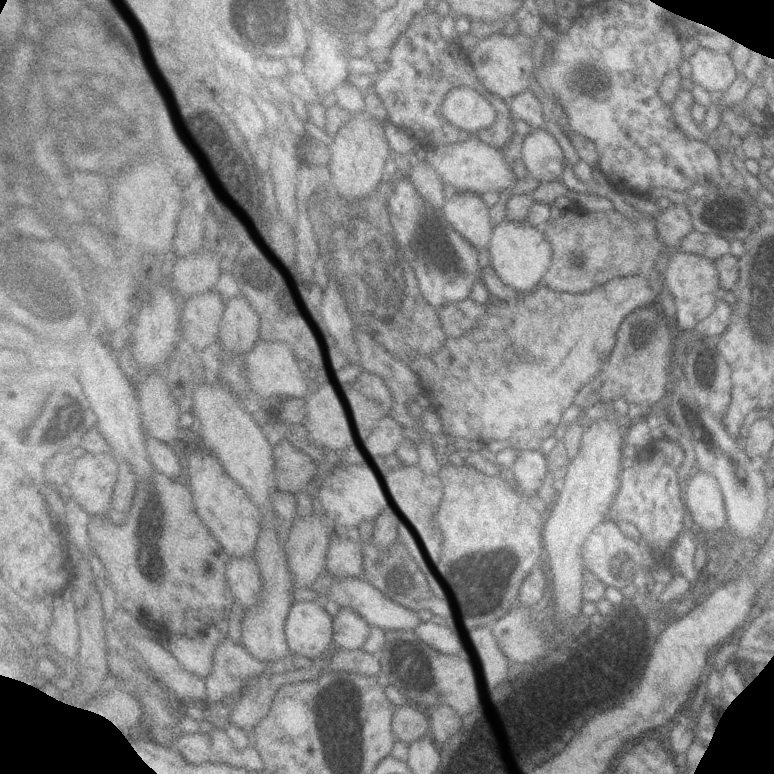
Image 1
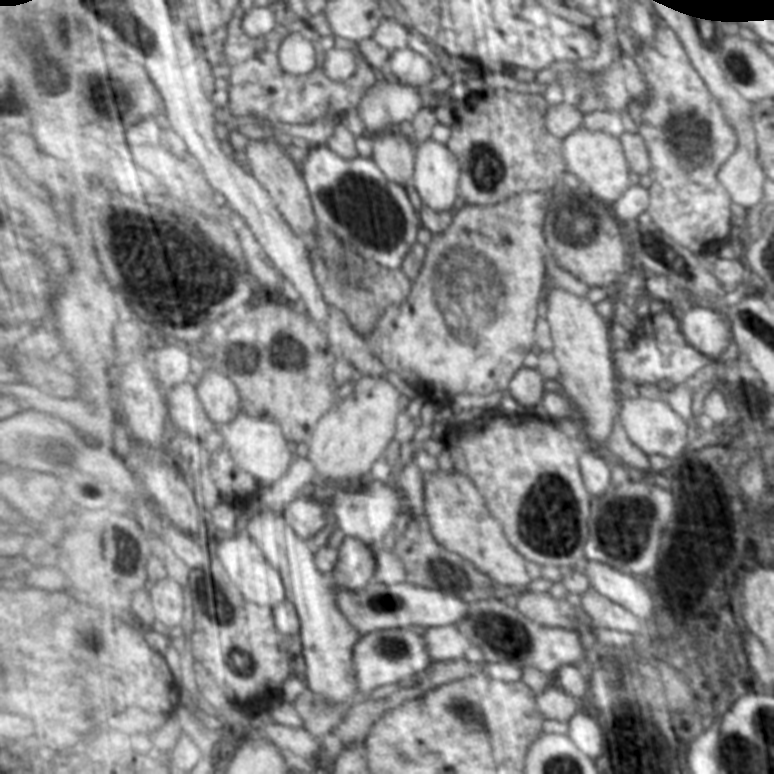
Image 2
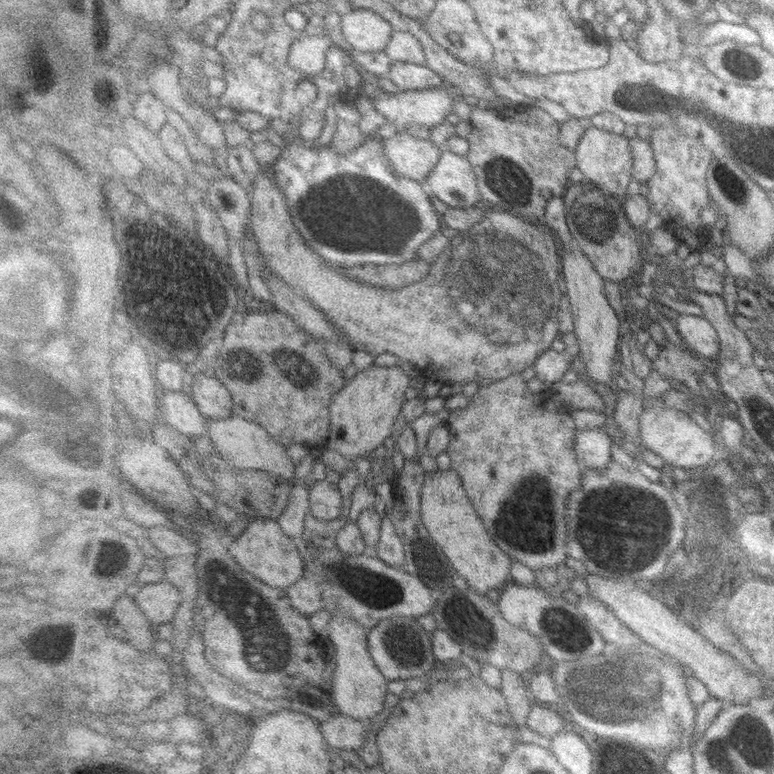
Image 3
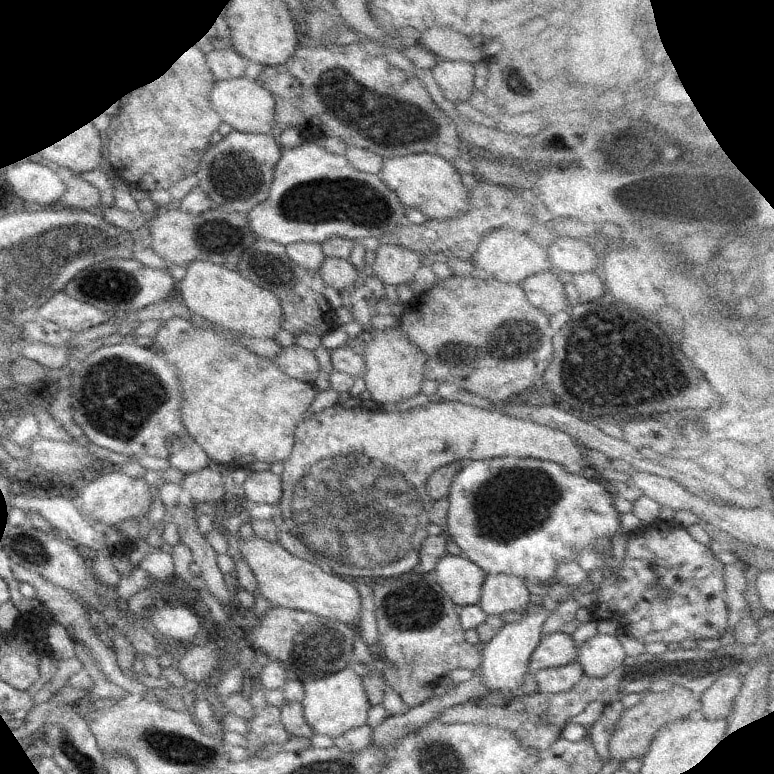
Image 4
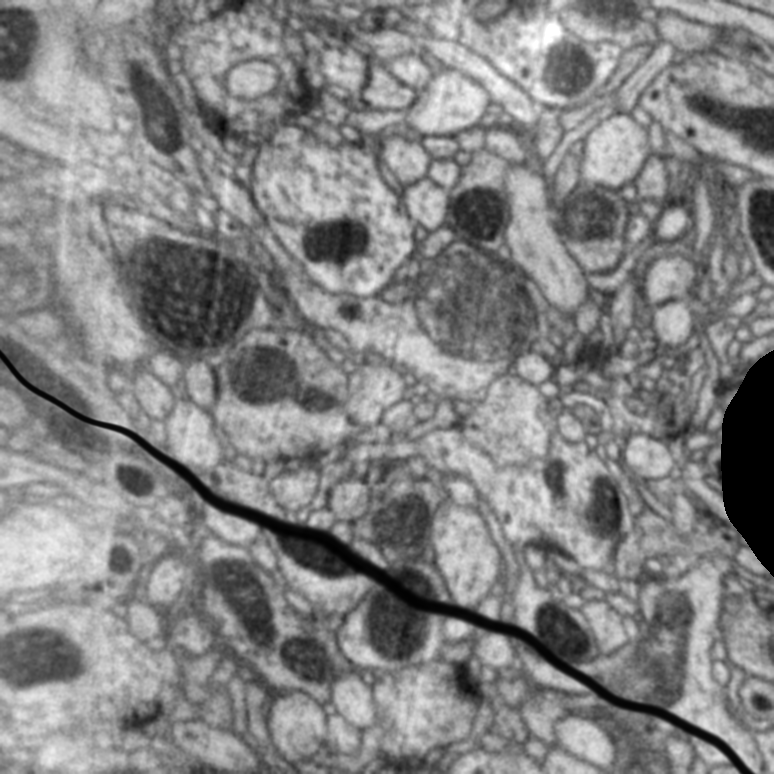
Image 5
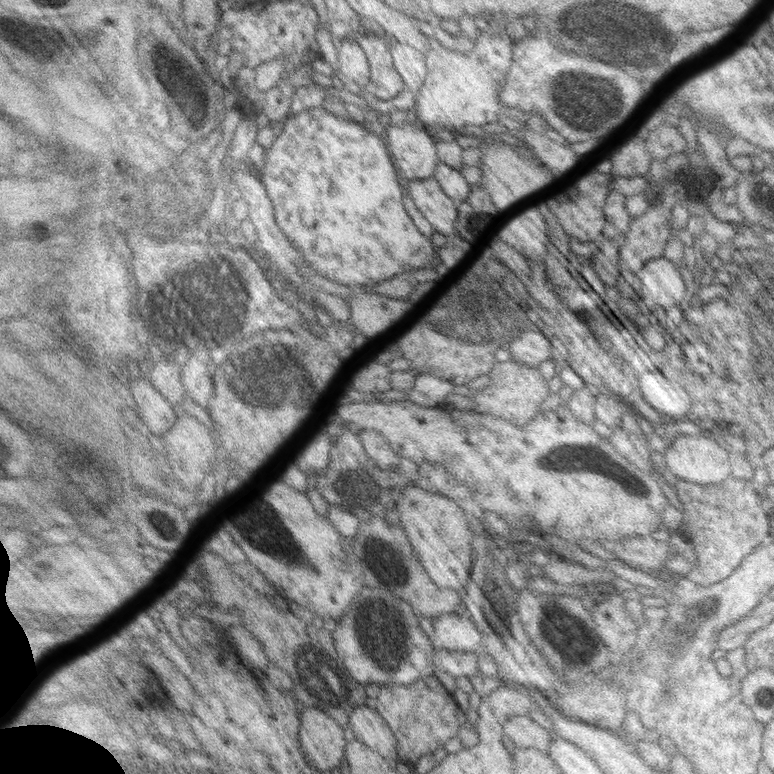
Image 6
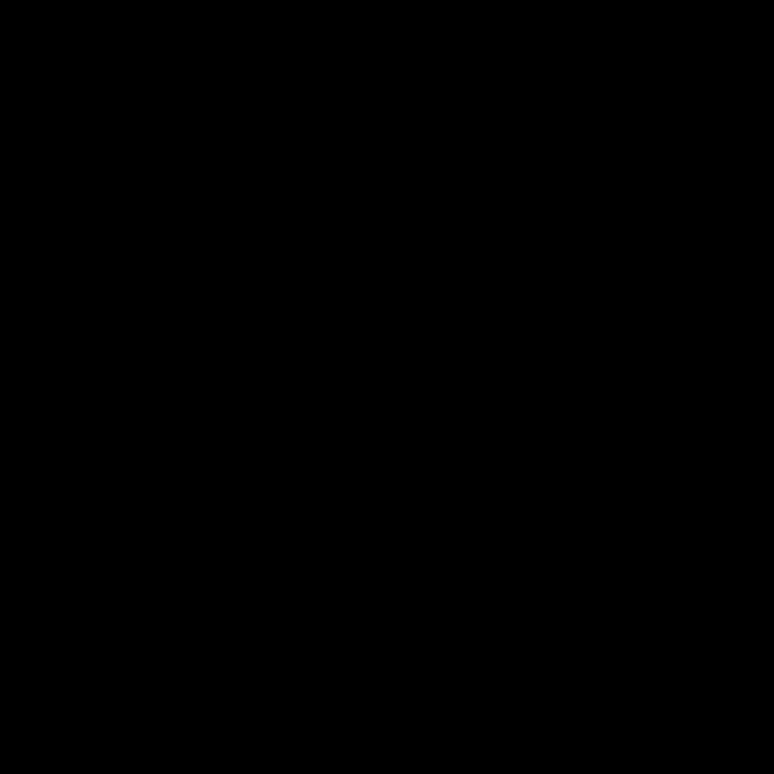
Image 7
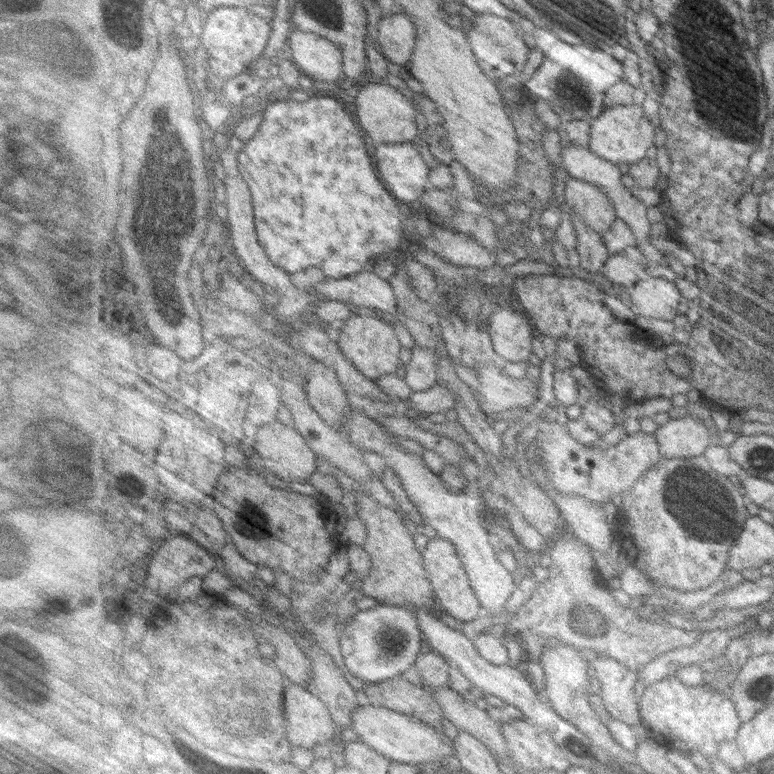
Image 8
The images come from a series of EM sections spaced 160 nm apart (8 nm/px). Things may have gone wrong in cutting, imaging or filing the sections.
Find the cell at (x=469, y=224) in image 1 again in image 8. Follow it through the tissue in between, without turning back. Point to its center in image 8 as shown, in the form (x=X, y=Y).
(x=387, y=117)

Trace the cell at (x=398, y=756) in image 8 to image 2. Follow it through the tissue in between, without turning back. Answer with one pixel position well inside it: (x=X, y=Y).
(x=328, y=638)

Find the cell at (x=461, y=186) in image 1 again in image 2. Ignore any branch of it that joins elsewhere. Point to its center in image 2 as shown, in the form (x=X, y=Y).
(x=385, y=104)

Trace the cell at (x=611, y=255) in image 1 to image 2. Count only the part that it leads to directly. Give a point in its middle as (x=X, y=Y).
(x=502, y=143)

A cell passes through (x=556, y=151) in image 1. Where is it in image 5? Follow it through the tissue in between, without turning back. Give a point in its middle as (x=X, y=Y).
(x=386, y=92)

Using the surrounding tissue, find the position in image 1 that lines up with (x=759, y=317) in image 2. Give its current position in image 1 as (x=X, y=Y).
(x=756, y=491)

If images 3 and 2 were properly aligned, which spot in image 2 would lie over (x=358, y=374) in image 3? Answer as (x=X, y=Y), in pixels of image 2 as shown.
(x=355, y=383)

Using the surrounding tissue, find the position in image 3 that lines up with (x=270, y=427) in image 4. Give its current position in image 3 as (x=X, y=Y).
(x=503, y=403)

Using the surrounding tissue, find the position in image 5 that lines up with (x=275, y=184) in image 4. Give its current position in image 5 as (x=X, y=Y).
(x=374, y=590)

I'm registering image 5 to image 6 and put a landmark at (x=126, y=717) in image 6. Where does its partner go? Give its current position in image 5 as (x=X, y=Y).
(x=109, y=738)

